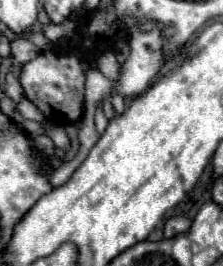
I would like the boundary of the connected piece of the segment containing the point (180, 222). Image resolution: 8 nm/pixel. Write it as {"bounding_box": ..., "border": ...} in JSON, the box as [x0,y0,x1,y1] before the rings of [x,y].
{"bounding_box":[164,217,190,239],"border":[[[170,217],[164,221],[164,237],[172,239],[178,233],[184,233],[190,229],[190,219],[186,217]]]}

